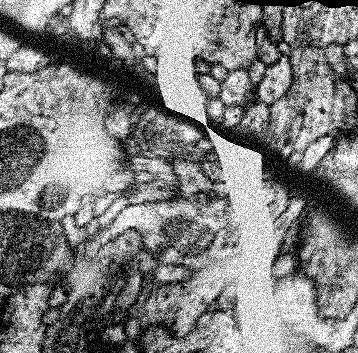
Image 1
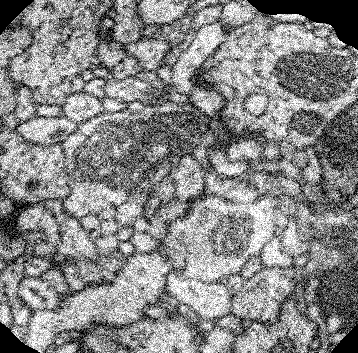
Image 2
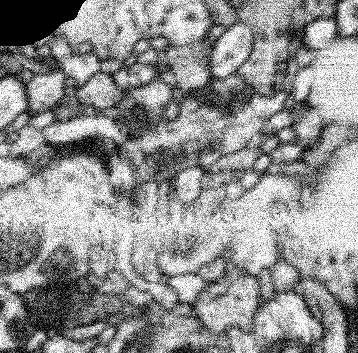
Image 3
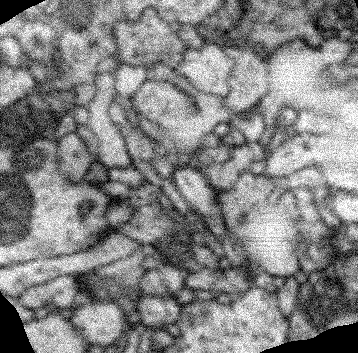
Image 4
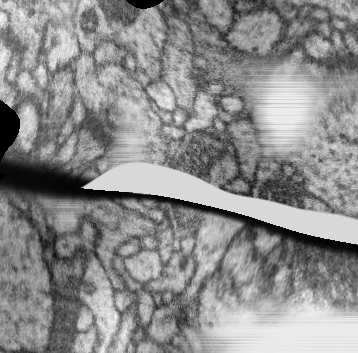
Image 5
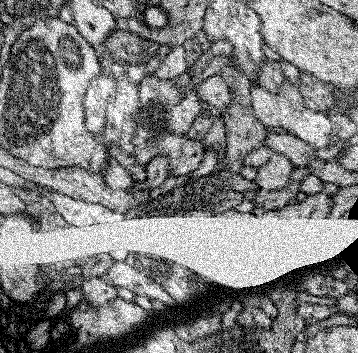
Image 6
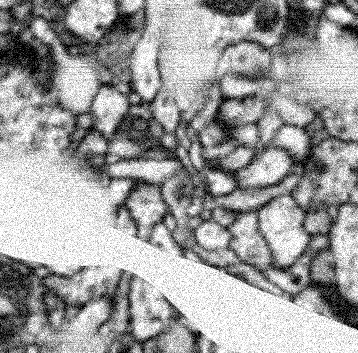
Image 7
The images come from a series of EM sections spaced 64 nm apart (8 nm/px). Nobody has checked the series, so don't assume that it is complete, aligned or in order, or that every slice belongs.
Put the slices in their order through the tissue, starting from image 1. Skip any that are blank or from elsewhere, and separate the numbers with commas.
1, 2, 3, 4, 7, 6, 5

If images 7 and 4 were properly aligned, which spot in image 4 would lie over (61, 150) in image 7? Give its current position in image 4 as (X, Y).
(220, 299)

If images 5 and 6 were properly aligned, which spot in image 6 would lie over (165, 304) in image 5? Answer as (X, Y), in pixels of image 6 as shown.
(299, 200)

